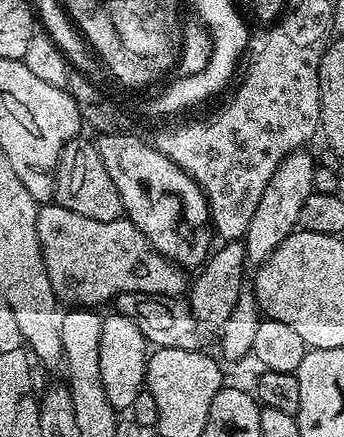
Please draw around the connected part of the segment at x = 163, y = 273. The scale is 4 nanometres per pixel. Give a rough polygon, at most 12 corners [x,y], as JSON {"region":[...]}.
{"region":[[36,214],[61,303],[180,296],[185,271],[127,217]]}

